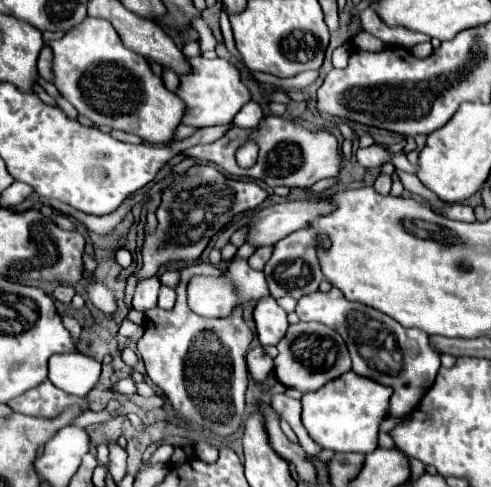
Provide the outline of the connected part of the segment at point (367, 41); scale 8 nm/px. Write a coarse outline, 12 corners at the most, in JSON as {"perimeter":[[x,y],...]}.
{"perimeter":[[366,31],[358,33],[353,42],[358,49],[376,52],[386,46]]}

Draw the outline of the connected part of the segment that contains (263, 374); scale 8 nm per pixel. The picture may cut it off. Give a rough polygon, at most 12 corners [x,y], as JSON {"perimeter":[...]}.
{"perimeter":[[262,347],[248,351],[250,377],[264,383],[272,373],[272,357]]}

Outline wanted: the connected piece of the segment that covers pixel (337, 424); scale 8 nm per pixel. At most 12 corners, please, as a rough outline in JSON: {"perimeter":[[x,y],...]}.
{"perimeter":[[354,371],[302,397],[302,425],[336,453],[372,453],[390,387]]}

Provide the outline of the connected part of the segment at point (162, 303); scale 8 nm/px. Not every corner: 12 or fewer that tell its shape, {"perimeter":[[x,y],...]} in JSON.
{"perimeter":[[160,287],[158,307],[172,309],[176,293],[170,287]]}

